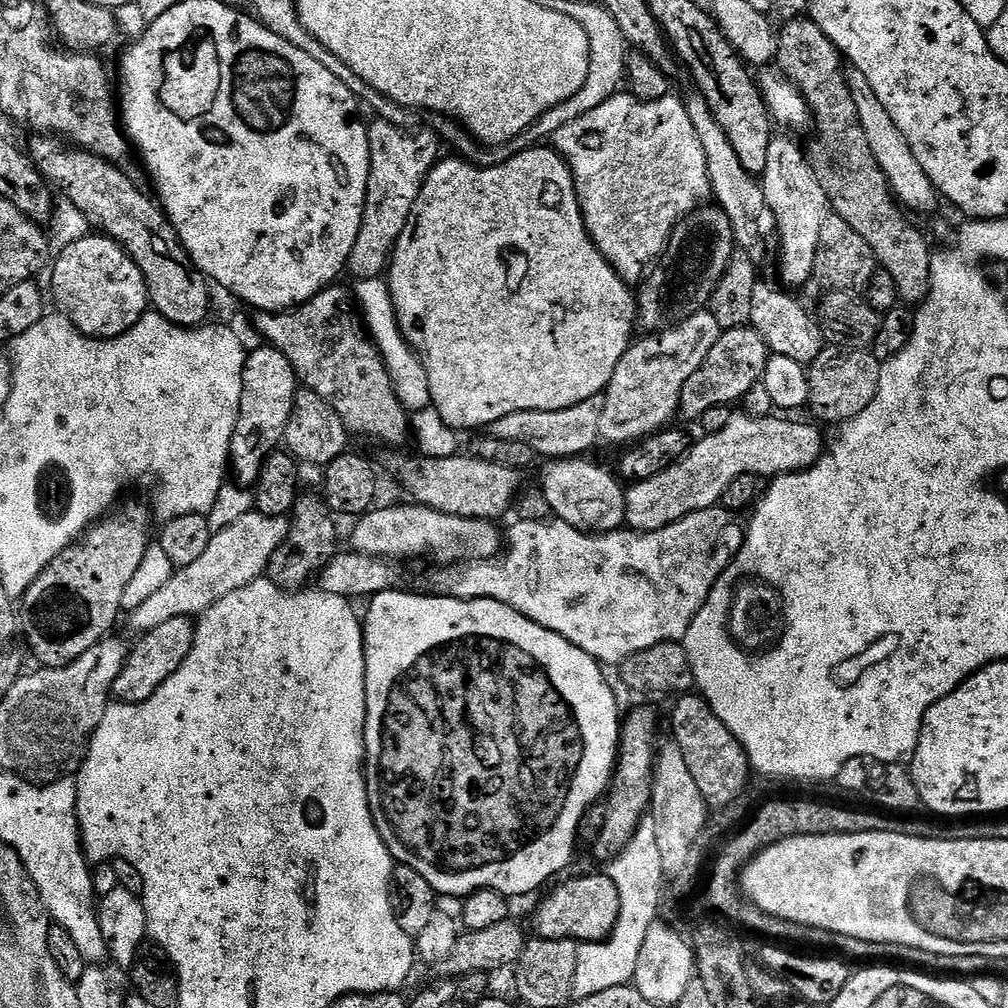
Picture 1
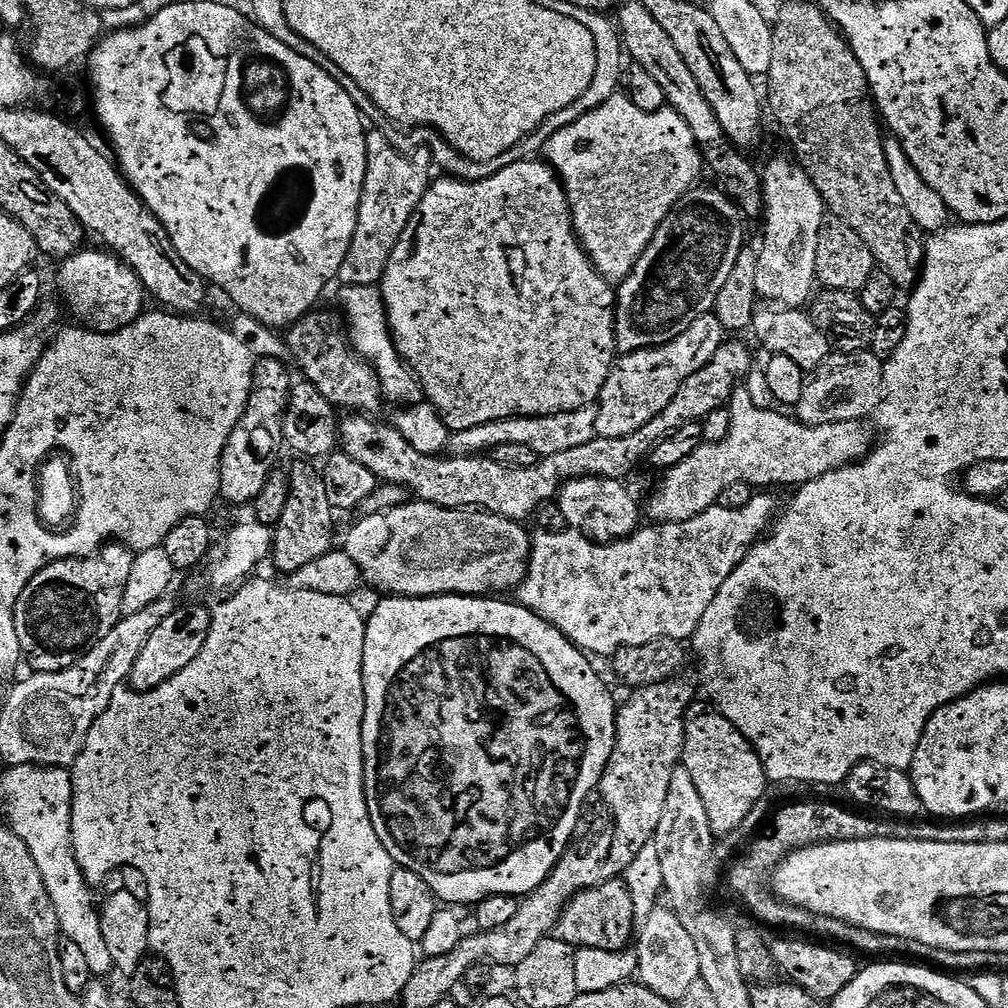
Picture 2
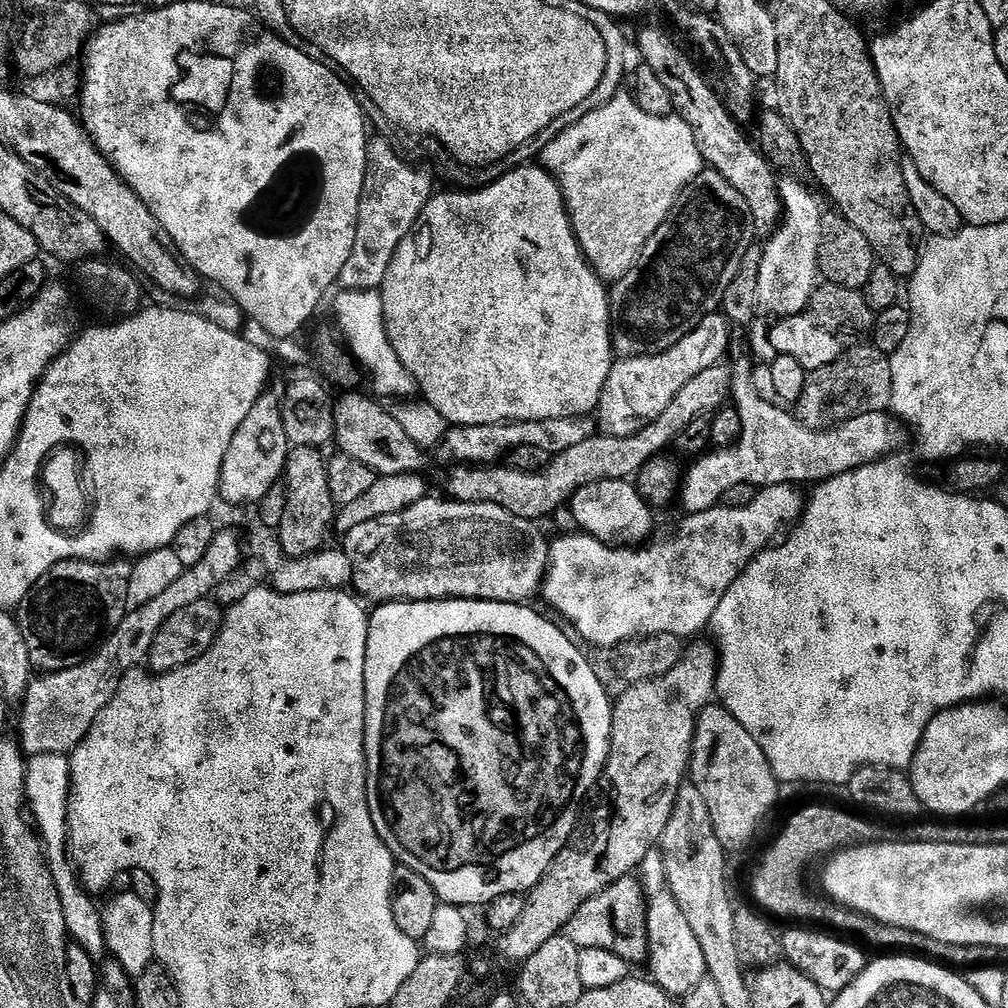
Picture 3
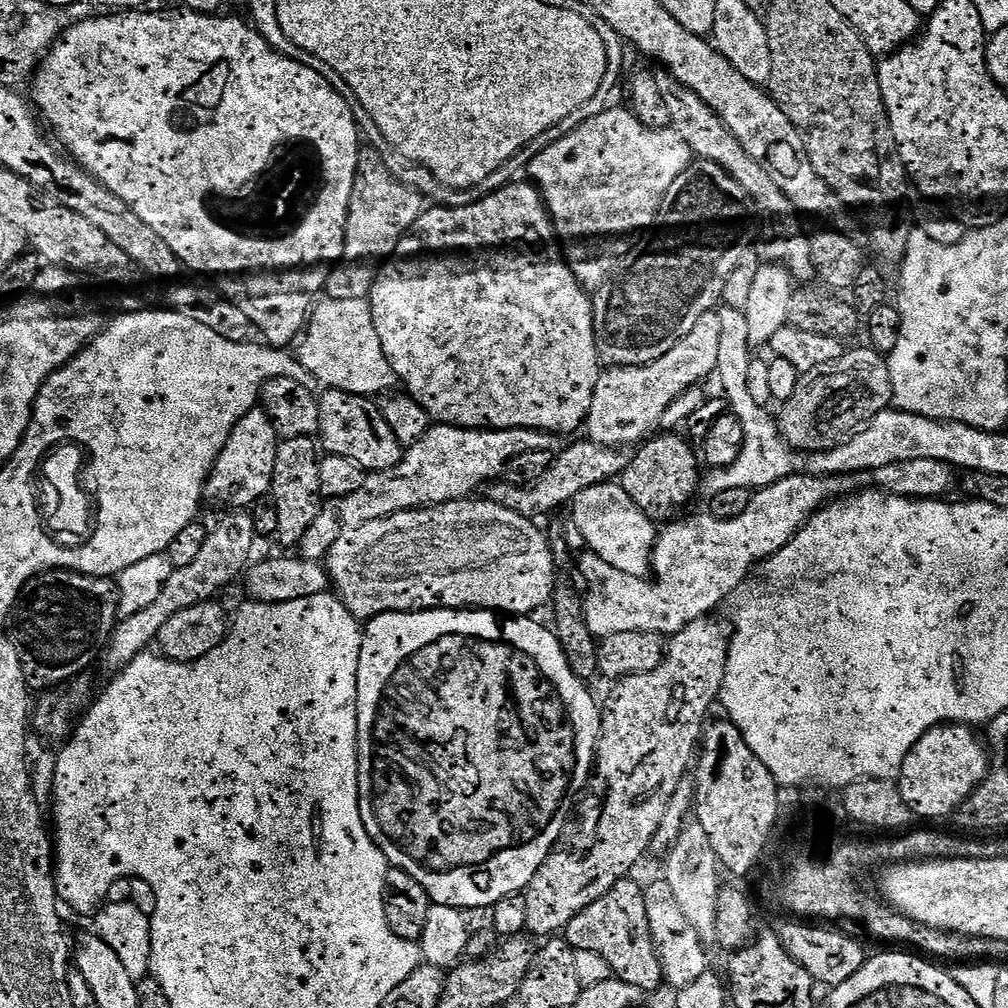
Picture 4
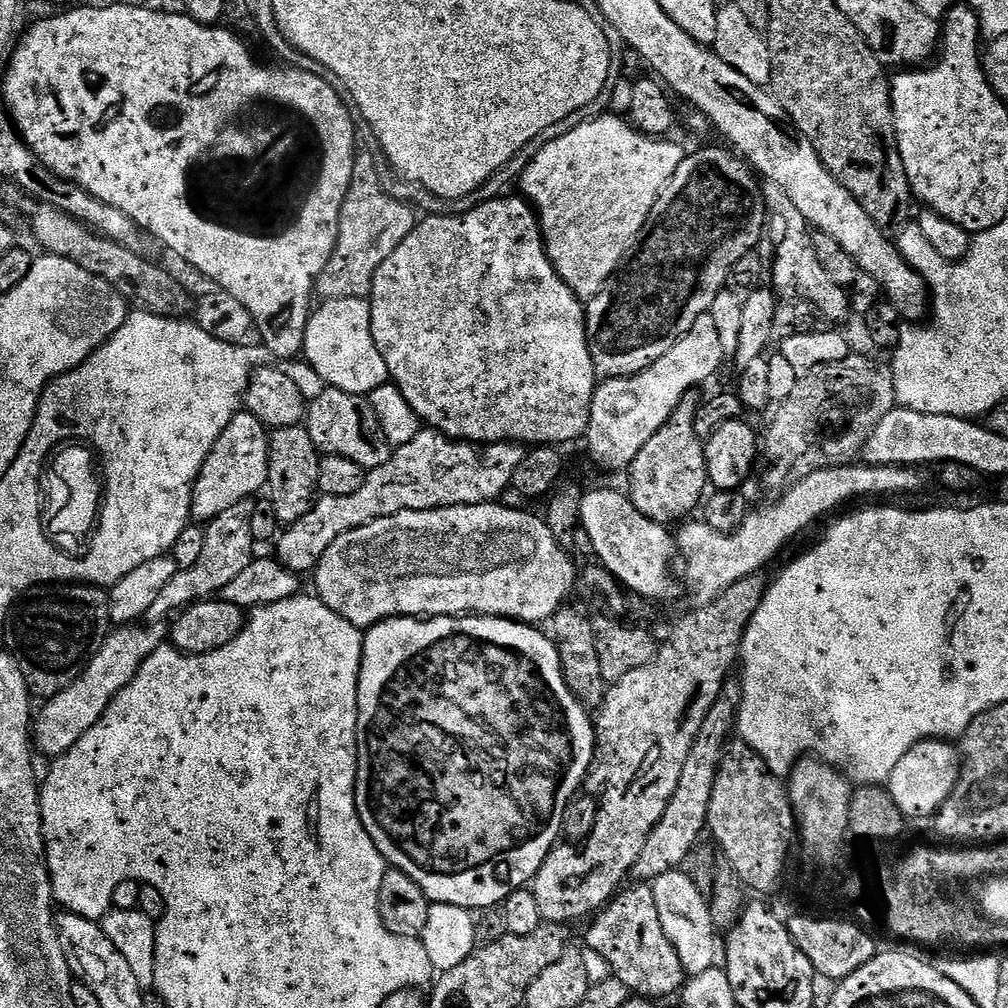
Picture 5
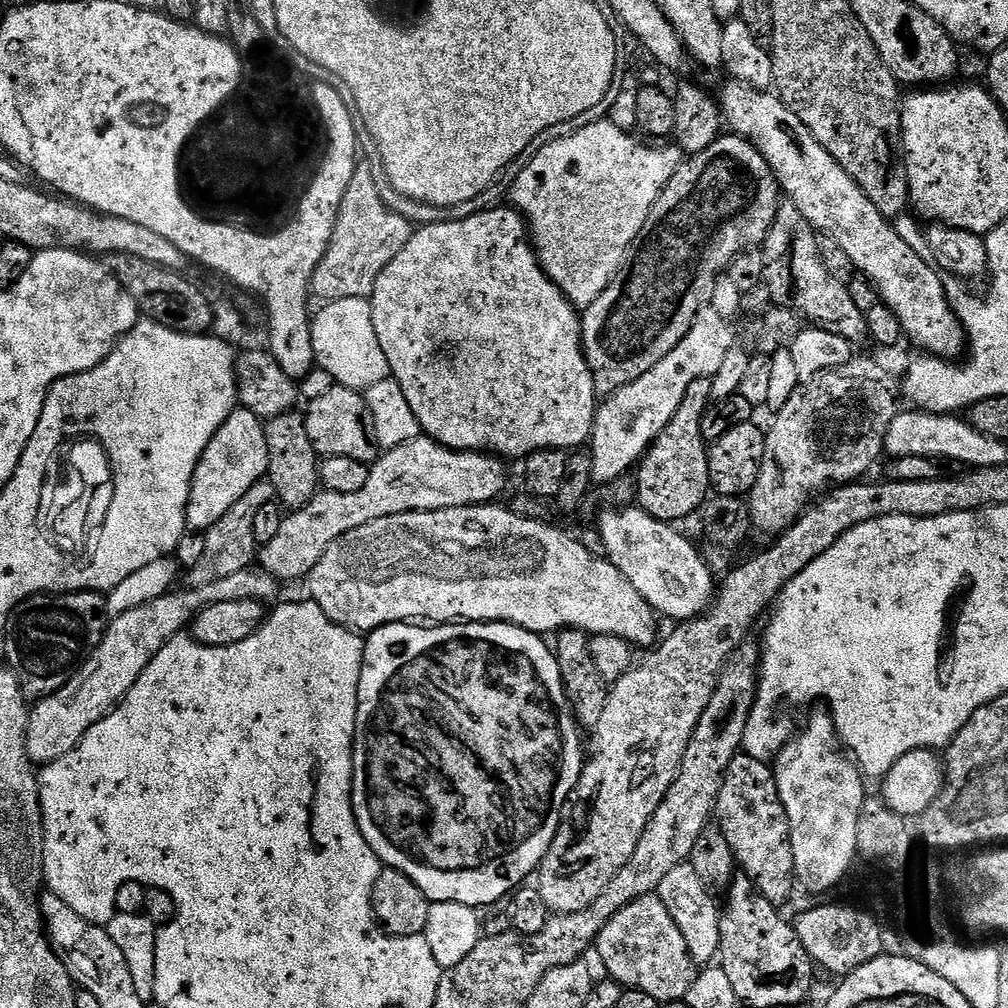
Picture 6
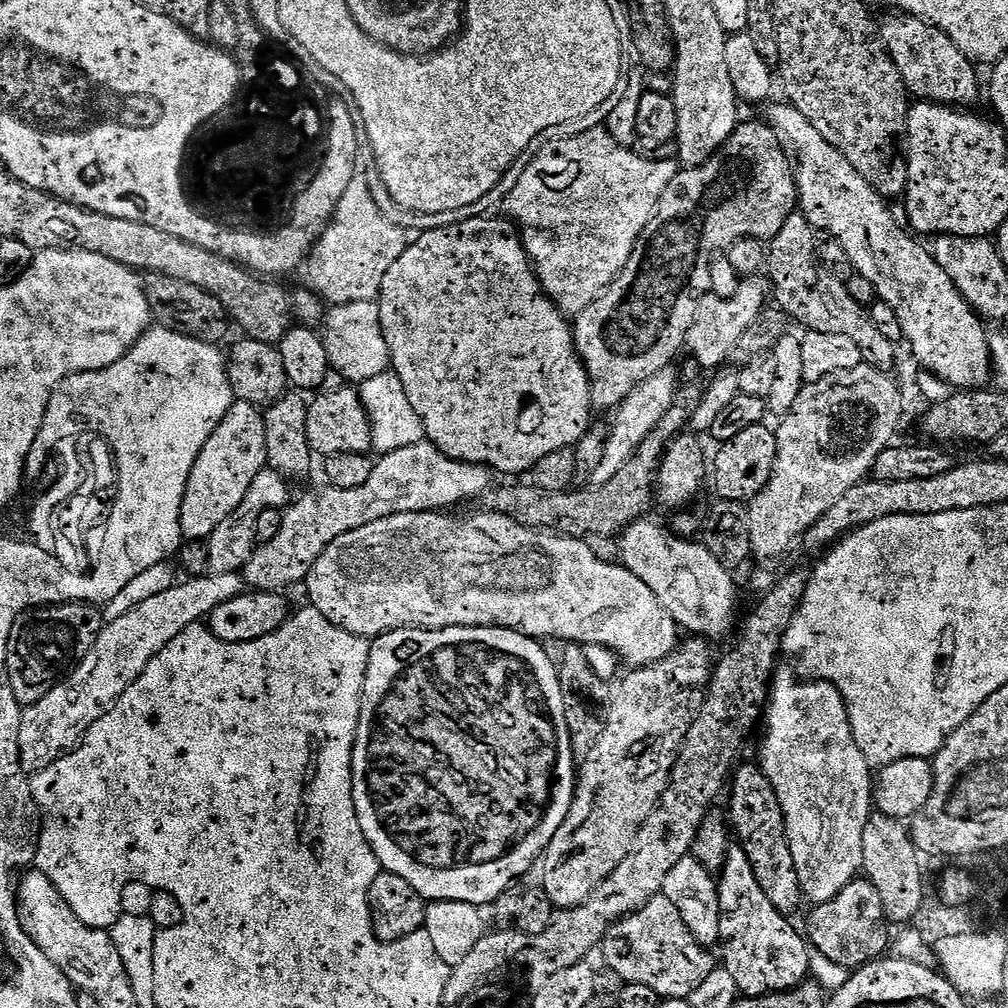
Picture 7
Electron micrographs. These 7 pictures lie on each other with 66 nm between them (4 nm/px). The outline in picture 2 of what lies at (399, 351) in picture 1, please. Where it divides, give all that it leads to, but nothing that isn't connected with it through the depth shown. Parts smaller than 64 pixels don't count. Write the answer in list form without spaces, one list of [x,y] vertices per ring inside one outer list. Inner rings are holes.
[[[354,286],[341,287],[340,304],[344,307],[343,319],[346,321],[348,338],[352,347],[363,360],[372,365],[380,379],[380,395],[393,406],[405,406],[422,403],[426,400],[419,380],[413,374],[407,362],[398,354],[392,341],[392,334],[388,330],[388,315],[384,309],[384,298],[380,295],[379,287]]]

